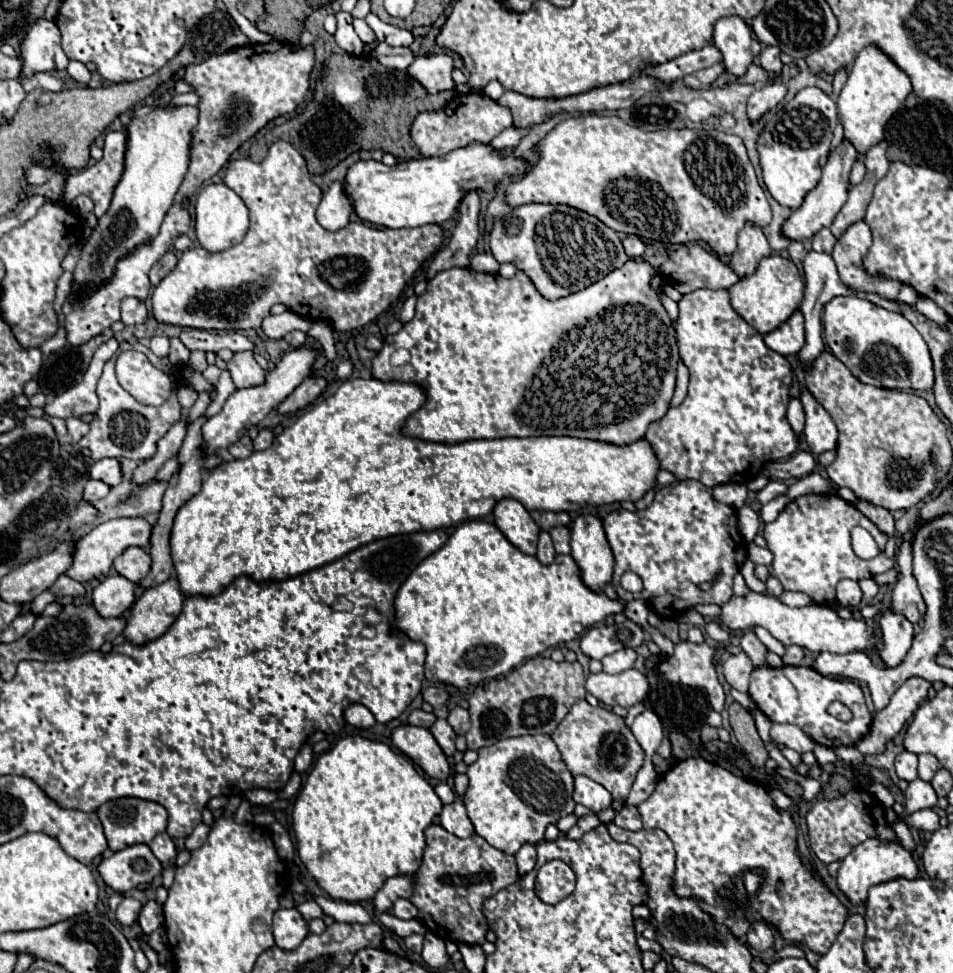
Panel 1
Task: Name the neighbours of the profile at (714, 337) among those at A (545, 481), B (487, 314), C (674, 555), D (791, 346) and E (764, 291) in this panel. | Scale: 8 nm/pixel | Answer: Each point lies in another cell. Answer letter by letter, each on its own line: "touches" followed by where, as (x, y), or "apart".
A: touches (653, 452)
B: touches (676, 340)
C: touches (696, 480)
D: touches (772, 348)
E: touches (741, 316)

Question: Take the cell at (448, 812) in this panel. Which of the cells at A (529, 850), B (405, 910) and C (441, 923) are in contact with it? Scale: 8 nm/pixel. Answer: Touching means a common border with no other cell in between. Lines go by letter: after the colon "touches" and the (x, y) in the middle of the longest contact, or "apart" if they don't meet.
A: apart
B: apart
C: touches (455, 834)

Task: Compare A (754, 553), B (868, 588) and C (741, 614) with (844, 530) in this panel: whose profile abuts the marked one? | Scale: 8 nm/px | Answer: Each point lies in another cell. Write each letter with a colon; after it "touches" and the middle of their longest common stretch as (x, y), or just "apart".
A: touches (771, 554)
B: touches (866, 577)
C: touches (823, 605)

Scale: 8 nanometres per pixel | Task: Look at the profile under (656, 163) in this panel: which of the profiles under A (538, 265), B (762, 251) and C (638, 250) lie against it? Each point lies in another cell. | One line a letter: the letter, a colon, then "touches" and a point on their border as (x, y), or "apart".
A: touches (575, 208)
B: touches (738, 234)
C: touches (633, 233)

